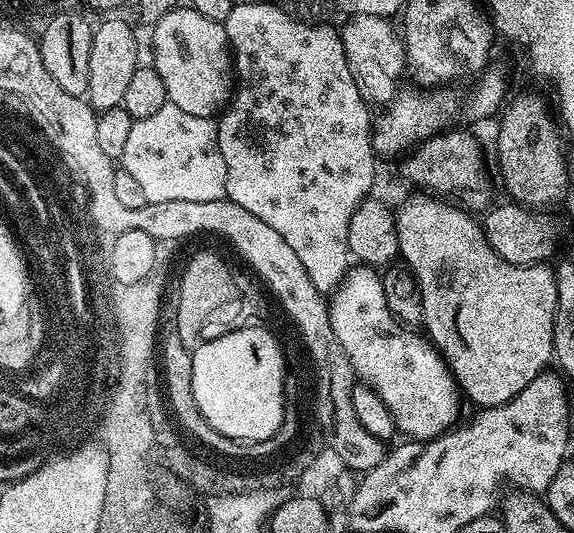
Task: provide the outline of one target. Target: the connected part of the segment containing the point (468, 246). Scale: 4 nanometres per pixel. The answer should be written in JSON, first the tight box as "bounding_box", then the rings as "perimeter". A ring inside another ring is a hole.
{"bounding_box":[394,192,556,409],"perimeter":[[[425,192],[413,194],[402,206],[397,206],[394,222],[398,232],[401,260],[409,265],[418,281],[422,296],[421,324],[435,349],[446,360],[459,390],[474,407],[491,409],[508,403],[532,379],[547,372],[554,356],[552,327],[556,311],[556,279],[554,269],[546,263],[519,267],[500,259],[488,243],[481,224],[473,221],[462,209],[437,201]]]}

